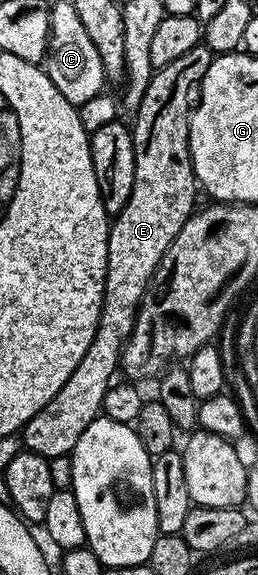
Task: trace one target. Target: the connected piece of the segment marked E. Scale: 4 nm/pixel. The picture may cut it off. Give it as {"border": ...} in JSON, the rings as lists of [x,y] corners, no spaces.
{"border":[[[200,43],[193,47],[193,51],[185,51],[185,55],[180,55],[179,58],[173,59],[173,63],[165,63],[165,67],[161,67],[152,72],[149,87],[145,87],[145,99],[141,99],[139,109],[133,113],[133,119],[135,119],[135,125],[133,124],[133,128],[131,129],[133,155],[135,156],[133,191],[129,194],[129,203],[125,203],[125,207],[121,207],[121,211],[114,214],[113,220],[110,222],[107,231],[107,278],[103,284],[103,306],[101,307],[101,315],[99,316],[99,326],[95,332],[93,343],[89,343],[89,351],[85,351],[85,355],[81,355],[81,363],[77,363],[73,375],[69,375],[69,379],[65,379],[65,387],[61,387],[61,391],[57,391],[57,395],[53,395],[53,399],[49,403],[45,403],[45,407],[41,407],[41,411],[37,411],[37,415],[33,415],[33,419],[29,419],[29,423],[23,425],[21,430],[21,438],[23,437],[22,448],[26,450],[26,452],[36,453],[48,459],[68,456],[77,447],[77,439],[81,439],[85,427],[89,427],[89,423],[93,423],[96,417],[100,416],[103,400],[105,399],[105,391],[113,384],[117,374],[120,372],[123,345],[131,338],[131,332],[135,326],[135,316],[139,313],[139,304],[143,301],[143,293],[146,291],[147,285],[150,283],[151,277],[155,273],[155,269],[161,263],[165,251],[169,251],[173,239],[177,239],[181,227],[185,227],[185,223],[197,209],[197,204],[195,205],[195,189],[197,193],[197,182],[195,180],[195,168],[191,162],[191,148],[189,147],[189,127],[191,126],[189,118],[191,110],[199,95],[199,85],[203,82],[205,71],[209,71],[212,60],[213,54],[211,50],[207,48],[206,44]]]}

